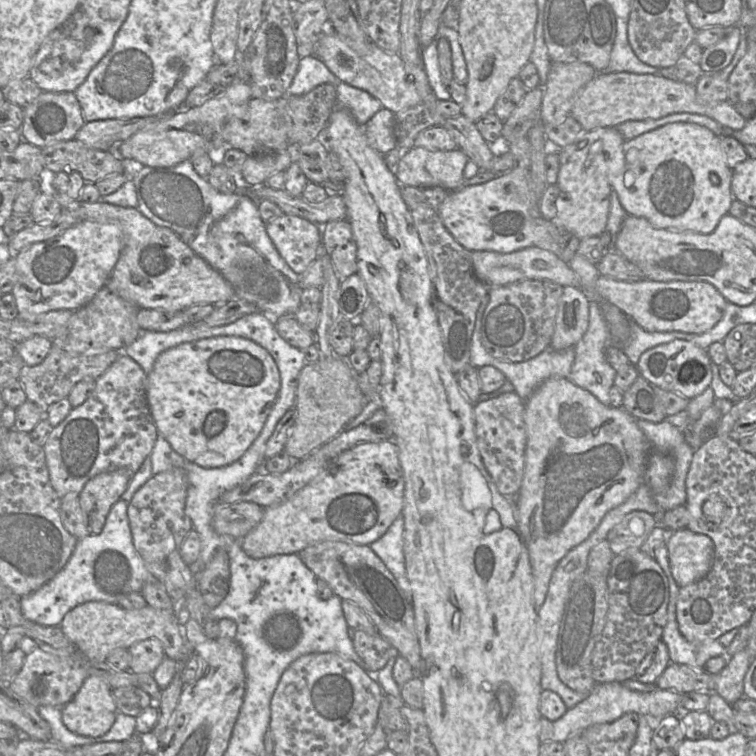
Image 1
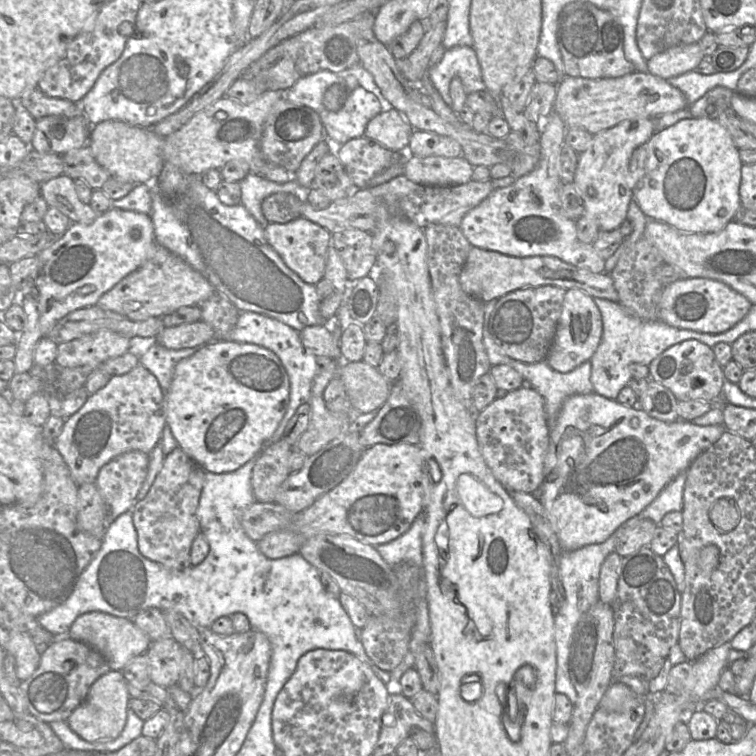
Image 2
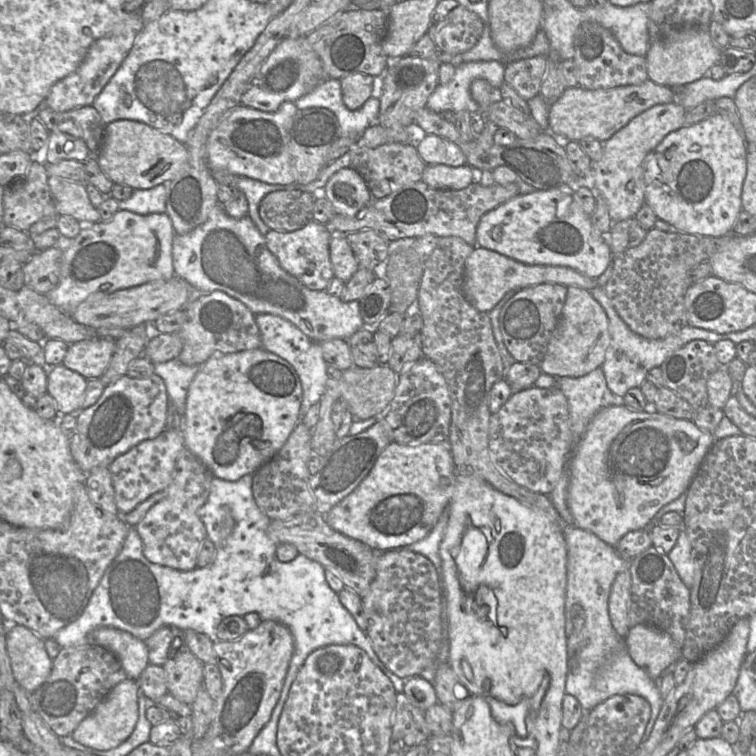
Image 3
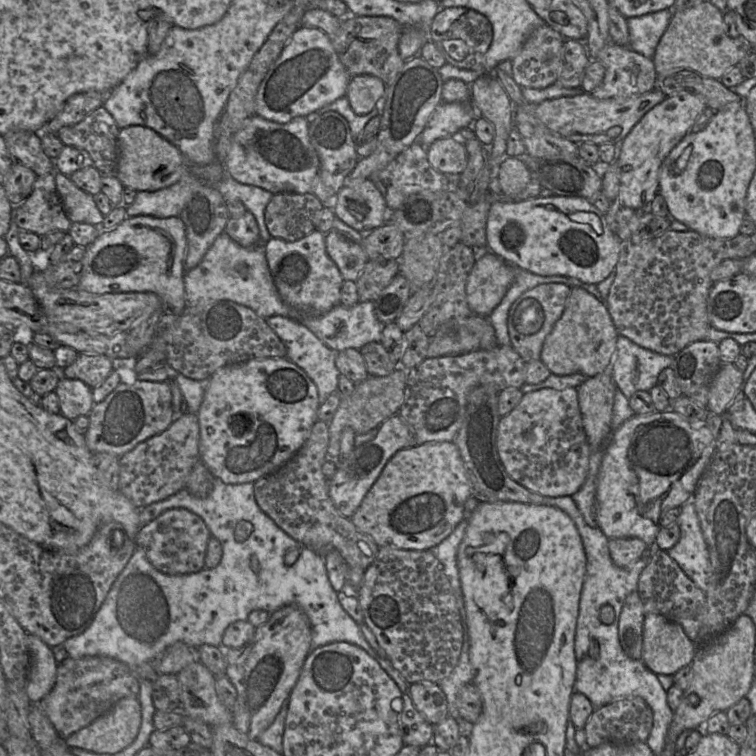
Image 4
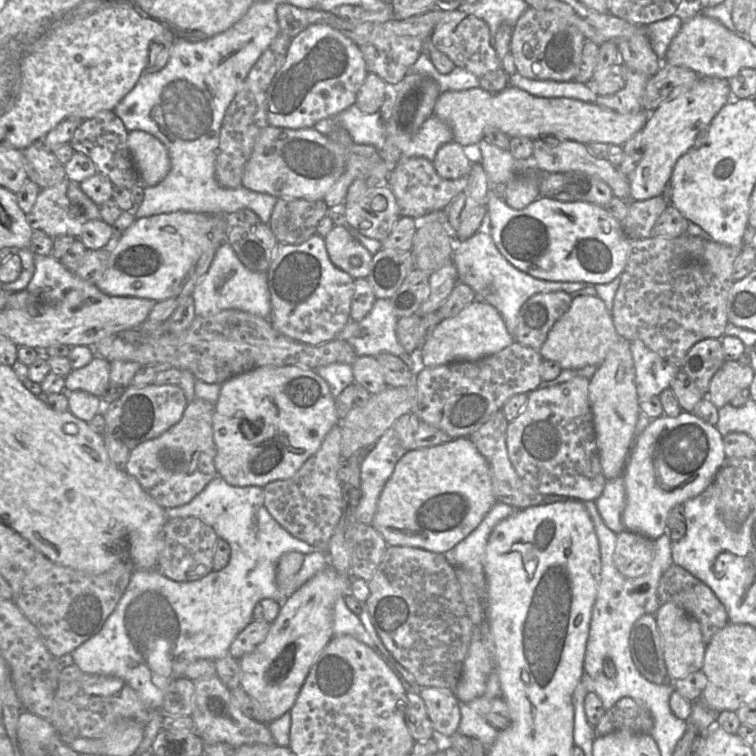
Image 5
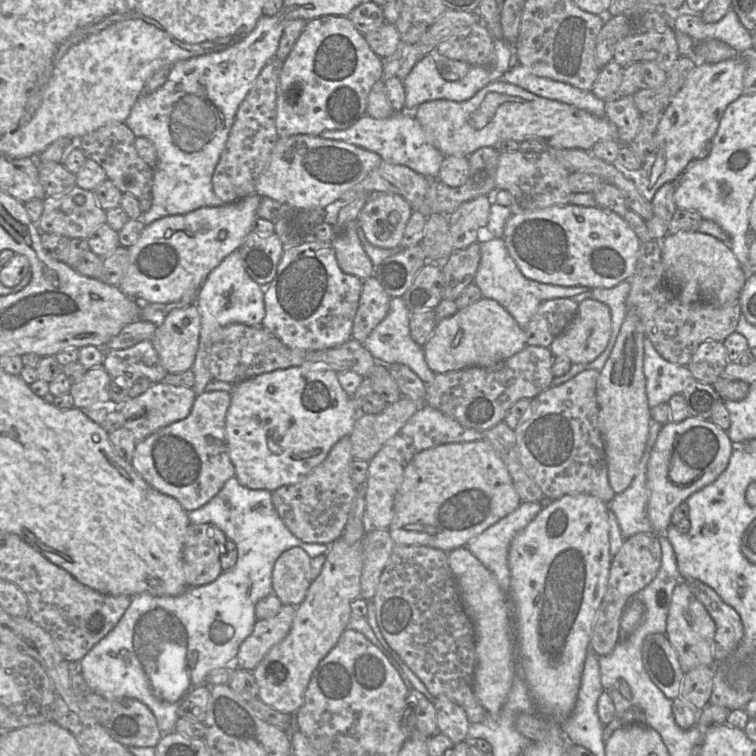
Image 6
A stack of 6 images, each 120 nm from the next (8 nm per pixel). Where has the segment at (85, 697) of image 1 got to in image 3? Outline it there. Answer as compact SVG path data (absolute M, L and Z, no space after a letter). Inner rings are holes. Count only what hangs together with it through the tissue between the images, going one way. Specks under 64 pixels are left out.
M126 678L106 695L96 708L71 733L80 744L97 749L110 750L118 747L132 734L139 717L138 697L140 689L135 680Z

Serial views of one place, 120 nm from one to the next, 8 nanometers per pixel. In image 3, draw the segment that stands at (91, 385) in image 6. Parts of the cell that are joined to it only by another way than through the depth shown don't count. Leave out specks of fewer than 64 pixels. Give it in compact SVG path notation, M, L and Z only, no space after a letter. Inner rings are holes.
M94 337L69 344L61 365L87 380L100 378L107 369L118 339Z

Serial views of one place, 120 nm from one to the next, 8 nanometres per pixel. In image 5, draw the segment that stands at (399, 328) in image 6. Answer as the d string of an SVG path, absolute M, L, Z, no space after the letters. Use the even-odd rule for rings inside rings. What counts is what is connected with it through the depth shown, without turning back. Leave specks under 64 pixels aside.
M376 299L370 312L361 321L349 320L336 339L347 341L358 356L377 356L386 352L398 356L405 363L405 360L413 359L397 339L396 324L398 319L399 317L394 313L390 299Z

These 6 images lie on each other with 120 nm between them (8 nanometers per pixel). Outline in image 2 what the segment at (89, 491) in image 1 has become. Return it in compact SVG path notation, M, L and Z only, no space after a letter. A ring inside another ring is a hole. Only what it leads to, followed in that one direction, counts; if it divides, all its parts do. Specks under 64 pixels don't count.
M141 451L118 455L99 471L94 483L105 505L108 525L130 509L148 472L149 457Z

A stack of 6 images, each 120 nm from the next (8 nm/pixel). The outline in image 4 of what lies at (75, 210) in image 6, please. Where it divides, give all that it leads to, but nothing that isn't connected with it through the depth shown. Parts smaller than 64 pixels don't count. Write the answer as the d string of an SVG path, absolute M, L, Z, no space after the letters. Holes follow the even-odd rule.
M54 174L37 176L28 198L14 206L13 222L20 231L39 236L54 231L69 231L72 222L63 208Z

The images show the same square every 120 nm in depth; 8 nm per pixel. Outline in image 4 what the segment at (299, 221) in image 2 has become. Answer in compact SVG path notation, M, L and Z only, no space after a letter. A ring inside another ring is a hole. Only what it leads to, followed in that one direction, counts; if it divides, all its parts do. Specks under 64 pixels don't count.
M315 229L293 242L270 238L264 246L271 276L285 303L296 309L311 309L319 313L326 313L340 304L340 290L344 279L327 254L324 233Z

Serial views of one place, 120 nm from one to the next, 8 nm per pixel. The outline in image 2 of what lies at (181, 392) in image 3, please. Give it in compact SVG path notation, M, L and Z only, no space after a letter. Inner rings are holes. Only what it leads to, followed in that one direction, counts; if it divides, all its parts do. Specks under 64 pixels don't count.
M156 342L139 357L139 362L157 378L165 392L172 382L176 364L181 359L192 356L198 349L199 347L172 350Z

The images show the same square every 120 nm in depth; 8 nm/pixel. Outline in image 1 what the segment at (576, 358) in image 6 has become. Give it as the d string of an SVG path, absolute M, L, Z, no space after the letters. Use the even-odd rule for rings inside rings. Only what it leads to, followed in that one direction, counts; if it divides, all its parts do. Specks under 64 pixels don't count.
M565 286L563 288L551 348L568 349L581 340L589 325L590 303L587 295L579 287Z

